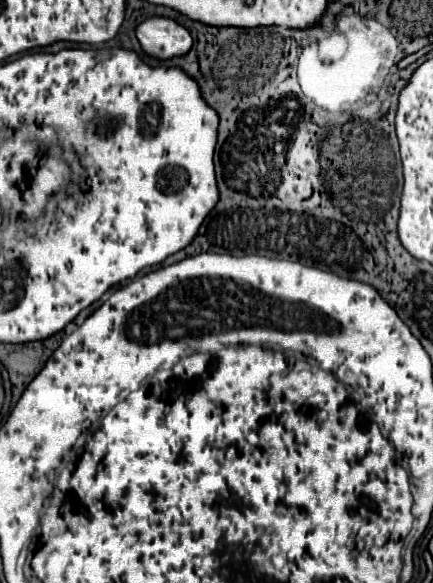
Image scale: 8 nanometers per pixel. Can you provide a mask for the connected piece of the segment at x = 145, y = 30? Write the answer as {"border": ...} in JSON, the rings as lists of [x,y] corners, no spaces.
{"border":[[[168,16],[146,18],[136,28],[136,36],[146,54],[160,60],[182,56],[192,48],[190,32]]]}

